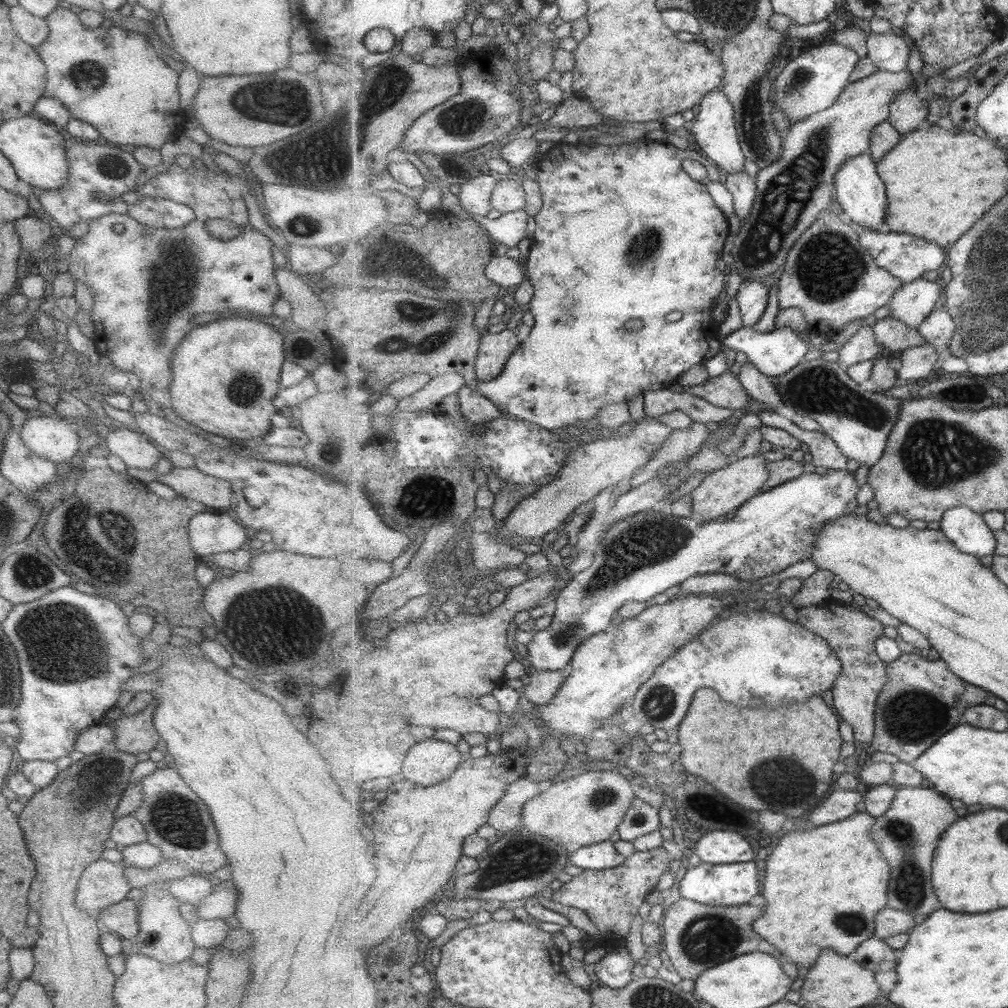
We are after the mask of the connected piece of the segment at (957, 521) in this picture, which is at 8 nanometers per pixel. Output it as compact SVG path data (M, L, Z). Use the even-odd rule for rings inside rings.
M958 506L946 512L941 520L941 529L965 554L976 557L996 555L998 539L984 515L972 507Z

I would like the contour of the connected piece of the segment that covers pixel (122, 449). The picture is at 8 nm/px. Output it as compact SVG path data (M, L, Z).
M130 427L114 429L104 443L108 453L122 458L132 472L154 469L162 457L161 448L142 432Z

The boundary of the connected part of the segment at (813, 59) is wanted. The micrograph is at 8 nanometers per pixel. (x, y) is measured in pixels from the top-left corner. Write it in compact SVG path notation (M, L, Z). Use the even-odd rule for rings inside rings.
M832 43L813 48L790 61L776 80L774 88L774 105L776 108L783 108L785 114L791 118L791 124L786 126L785 132L788 133L791 126L808 116L835 106L847 87L852 84L851 77L860 60L860 53L854 47Z

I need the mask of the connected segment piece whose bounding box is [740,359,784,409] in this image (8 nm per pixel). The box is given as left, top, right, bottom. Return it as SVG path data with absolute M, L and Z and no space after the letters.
M748 359L746 365L741 370L740 380L749 394L765 404L768 409L780 408L784 400L777 385L768 378L768 375L763 374L752 360Z

